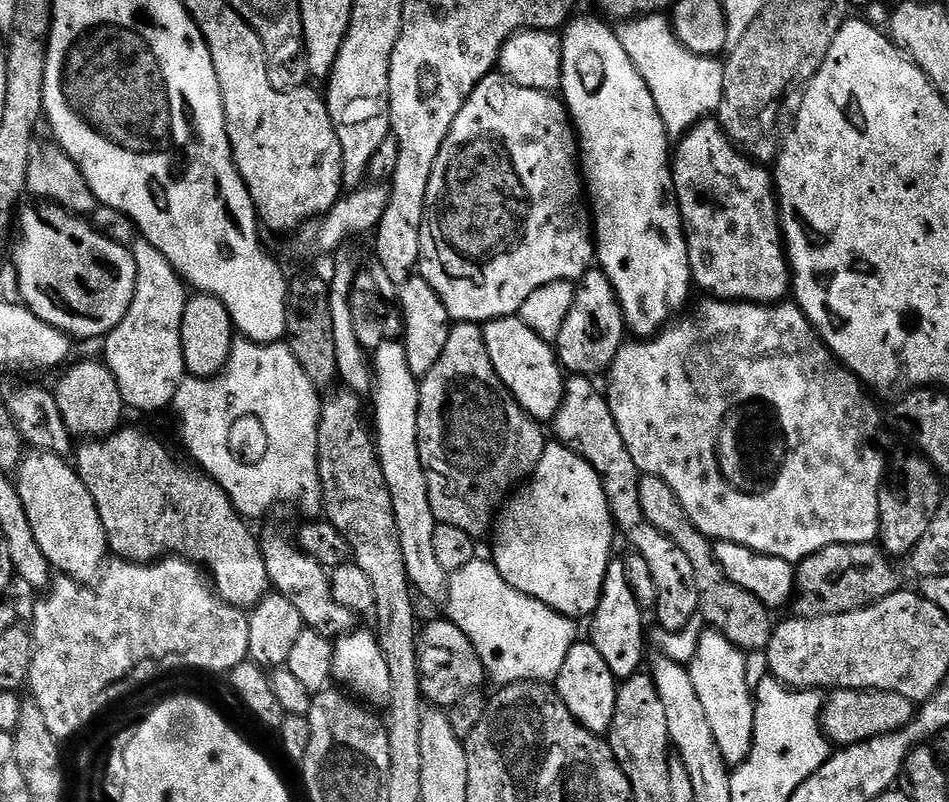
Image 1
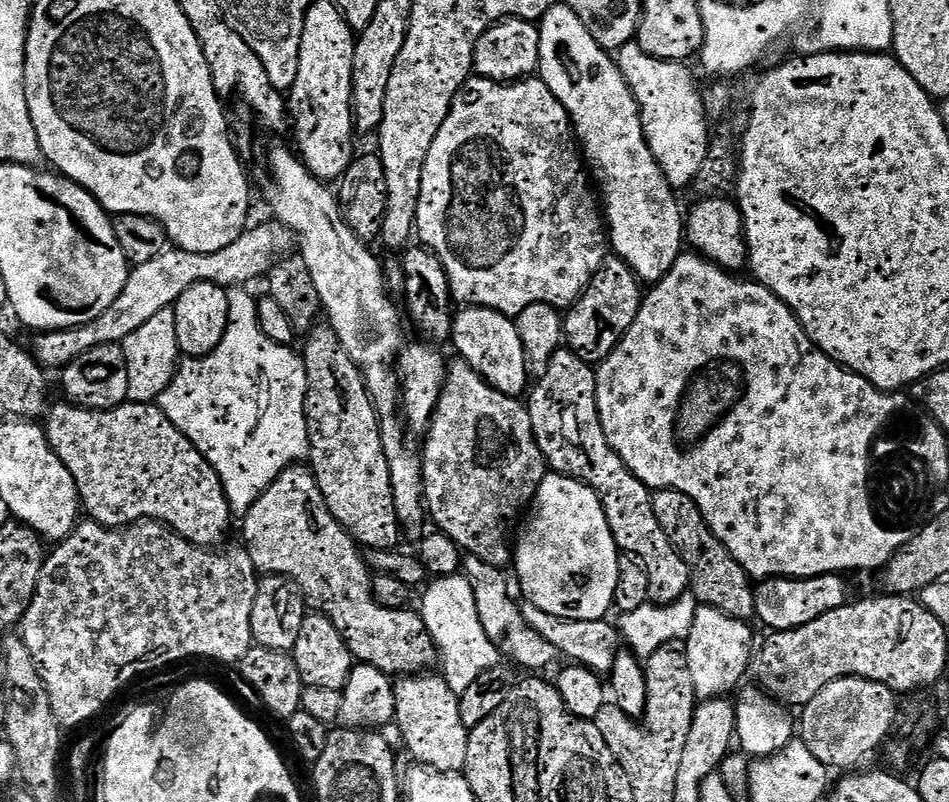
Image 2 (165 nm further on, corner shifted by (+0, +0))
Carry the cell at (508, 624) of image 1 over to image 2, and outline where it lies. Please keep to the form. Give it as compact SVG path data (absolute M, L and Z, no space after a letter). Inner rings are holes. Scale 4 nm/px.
M464 575L433 579L424 590L418 611L426 622L430 638L436 644L439 667L444 667L444 680L450 686L450 690L457 694L465 692L483 672L489 672L501 663L500 651L496 649L494 642L490 642L490 638L486 638L486 630L482 630L482 622L478 622L474 590L470 590L470 582Z

